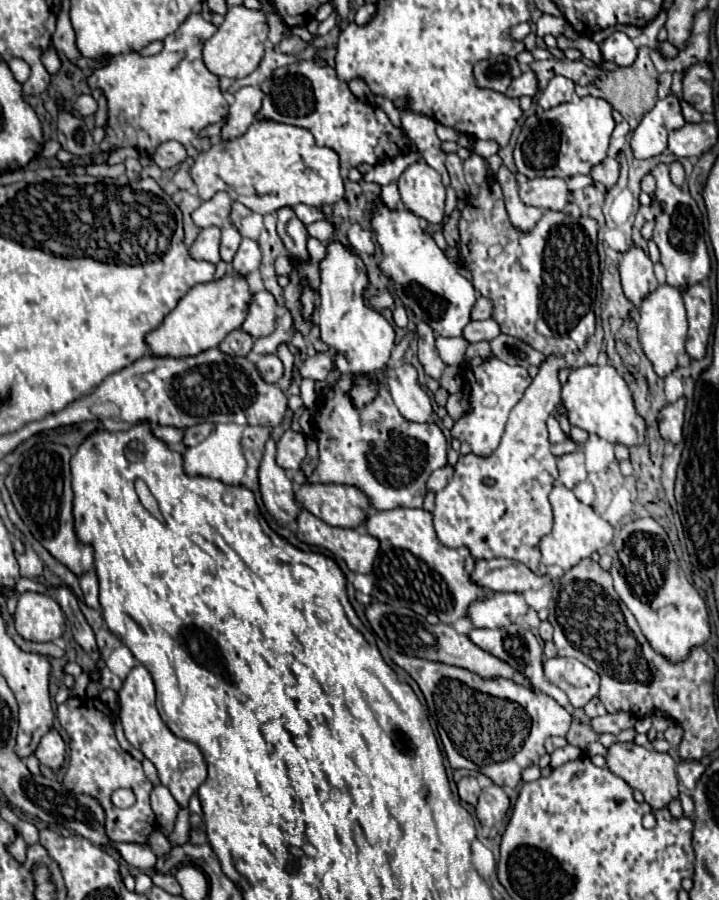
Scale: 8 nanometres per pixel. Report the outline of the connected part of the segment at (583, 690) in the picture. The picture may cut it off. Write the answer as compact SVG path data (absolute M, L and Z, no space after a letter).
M556 656L544 660L544 676L568 694L574 708L584 708L598 694L600 676L576 658Z

